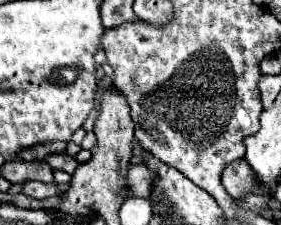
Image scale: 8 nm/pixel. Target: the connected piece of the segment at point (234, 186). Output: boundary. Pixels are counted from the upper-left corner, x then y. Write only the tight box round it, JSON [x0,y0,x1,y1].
[223,159,259,197]

